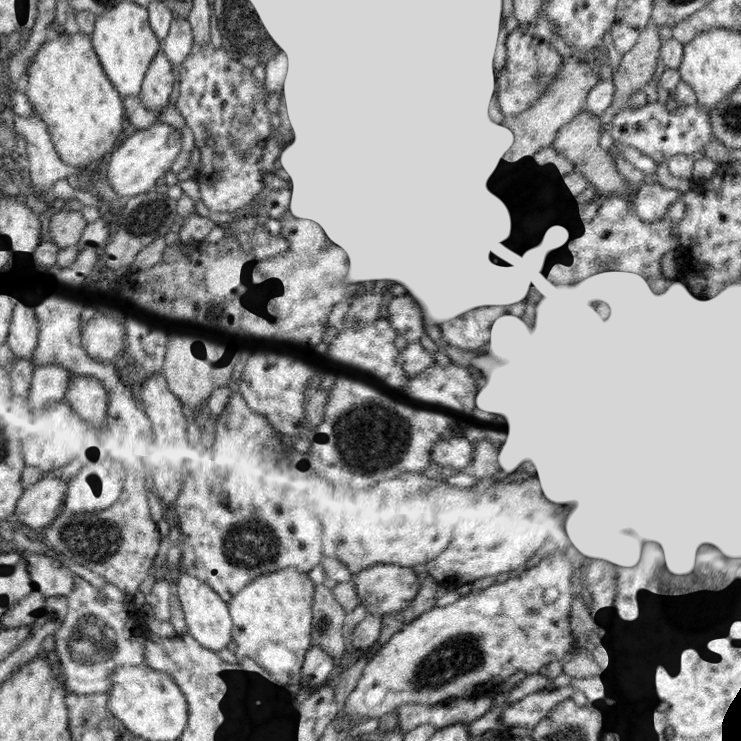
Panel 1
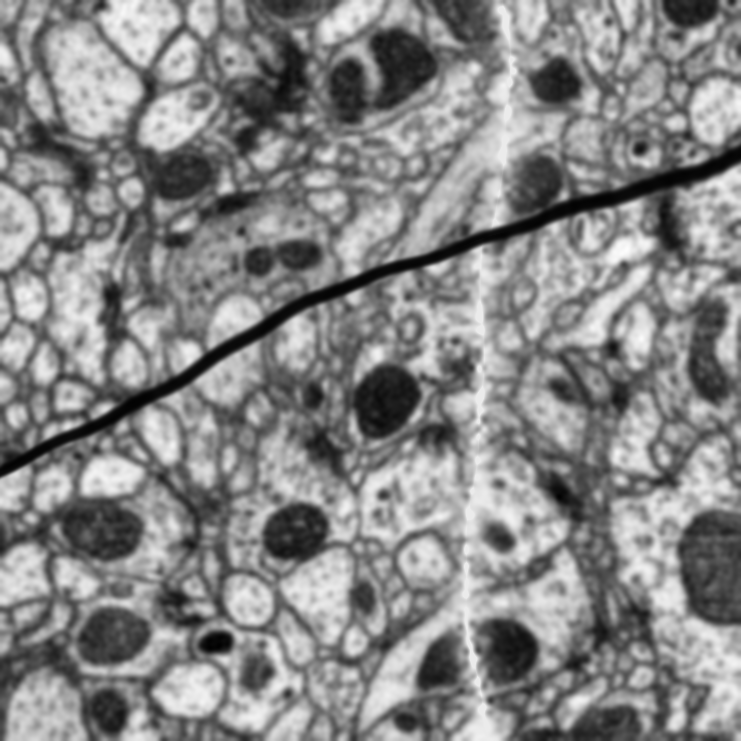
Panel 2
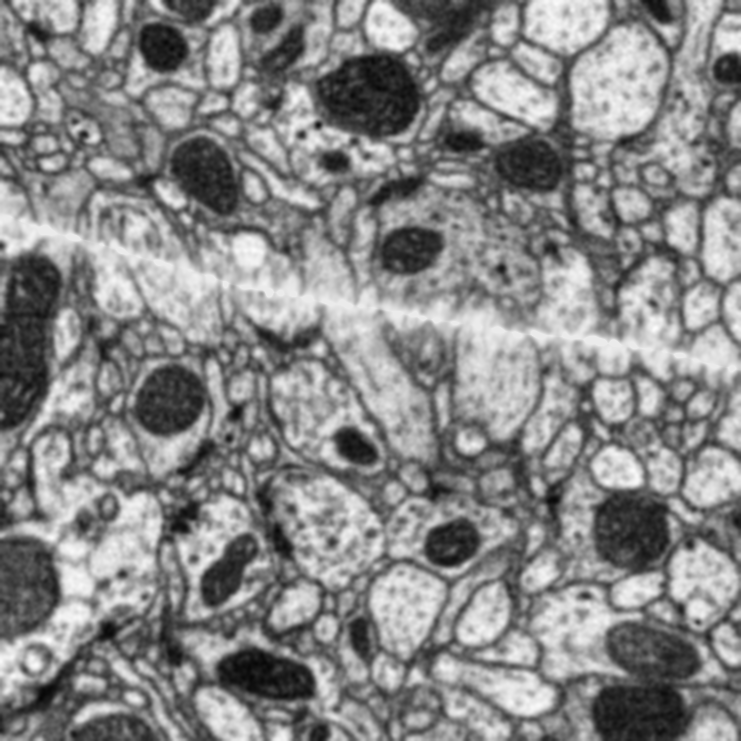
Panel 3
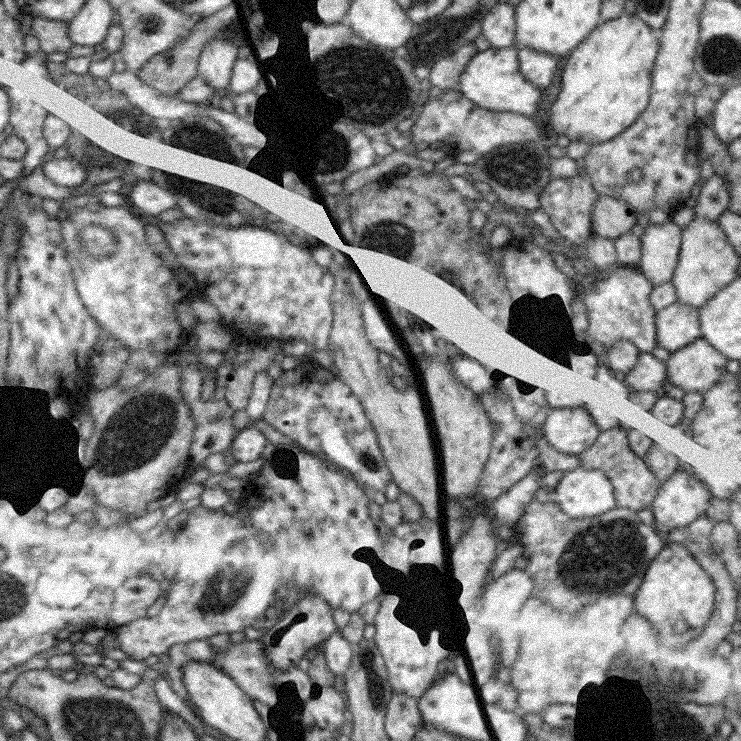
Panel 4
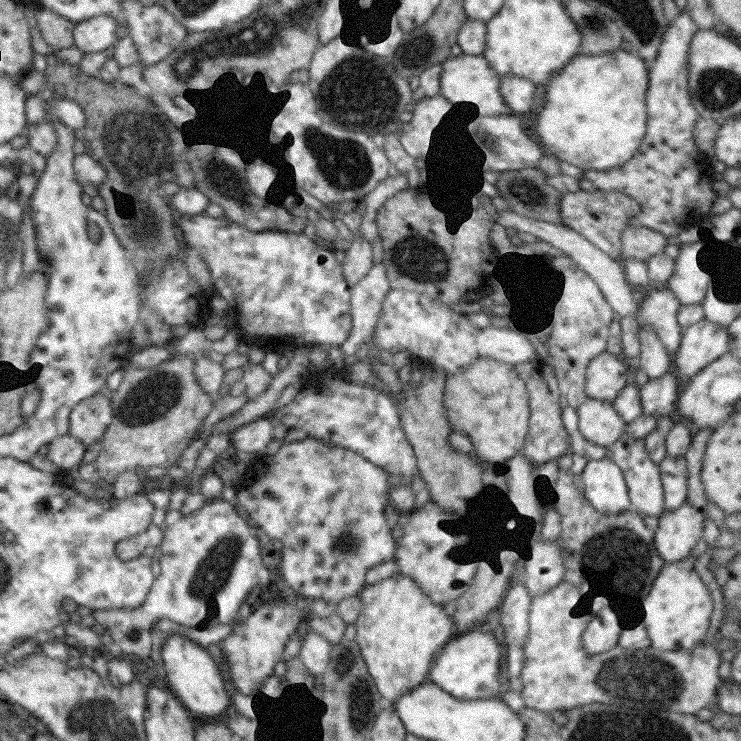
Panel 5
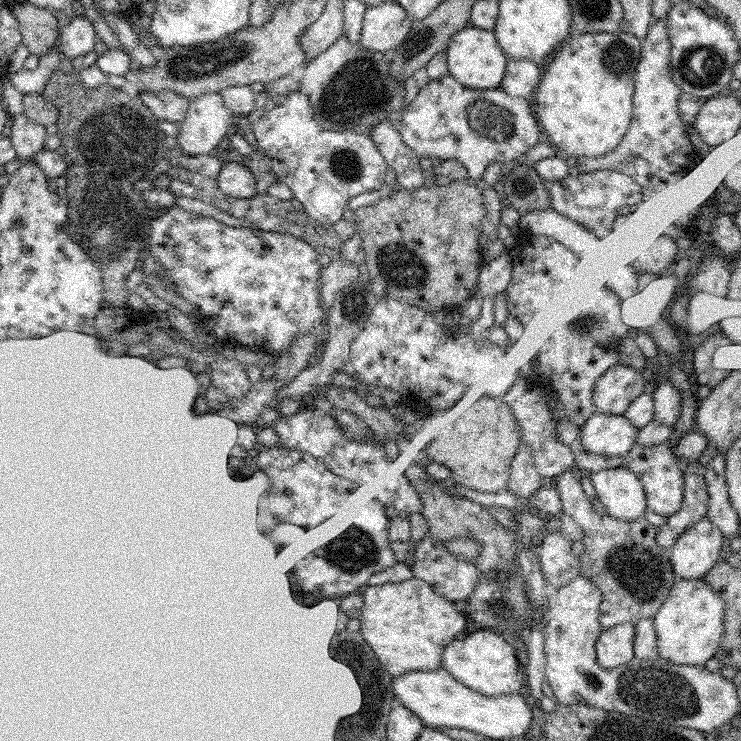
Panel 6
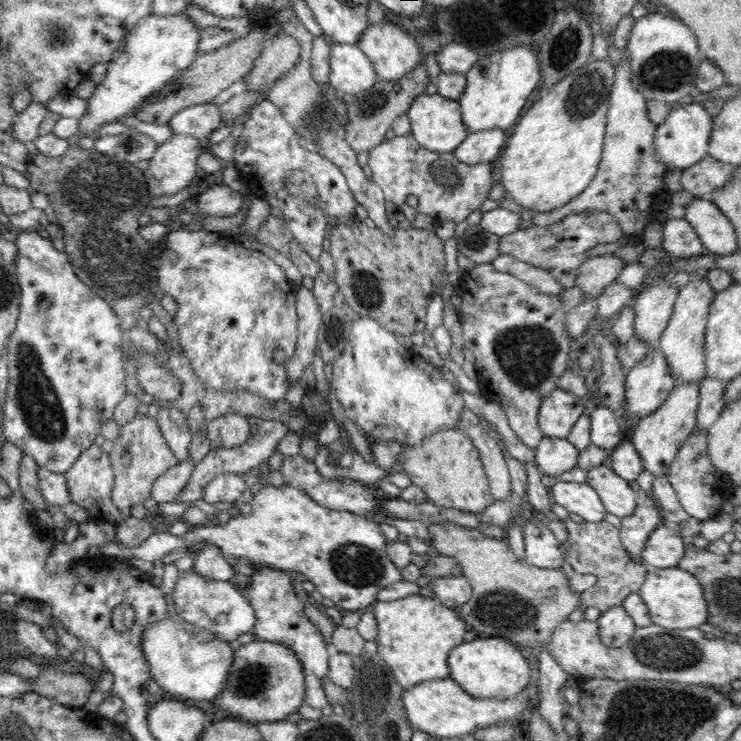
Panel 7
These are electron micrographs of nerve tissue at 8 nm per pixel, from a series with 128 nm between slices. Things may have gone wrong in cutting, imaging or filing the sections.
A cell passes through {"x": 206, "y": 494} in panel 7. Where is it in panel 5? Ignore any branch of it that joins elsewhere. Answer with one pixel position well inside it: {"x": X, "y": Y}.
{"x": 254, "y": 436}

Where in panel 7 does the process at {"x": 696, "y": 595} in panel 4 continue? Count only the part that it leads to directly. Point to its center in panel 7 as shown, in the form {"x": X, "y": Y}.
{"x": 674, "y": 598}

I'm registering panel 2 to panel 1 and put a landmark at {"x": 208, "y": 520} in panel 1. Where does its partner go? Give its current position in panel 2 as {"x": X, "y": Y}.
{"x": 256, "y": 514}

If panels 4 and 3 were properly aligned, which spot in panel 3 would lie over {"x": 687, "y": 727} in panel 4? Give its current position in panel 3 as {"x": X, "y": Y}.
{"x": 684, "y": 710}

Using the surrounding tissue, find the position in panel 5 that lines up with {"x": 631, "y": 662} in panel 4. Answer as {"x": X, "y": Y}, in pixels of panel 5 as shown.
{"x": 619, "y": 670}

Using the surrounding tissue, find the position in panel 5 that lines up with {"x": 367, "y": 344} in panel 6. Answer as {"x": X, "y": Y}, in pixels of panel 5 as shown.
{"x": 381, "y": 329}

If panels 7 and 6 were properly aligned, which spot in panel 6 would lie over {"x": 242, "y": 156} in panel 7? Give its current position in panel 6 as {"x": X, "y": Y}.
{"x": 262, "y": 142}

